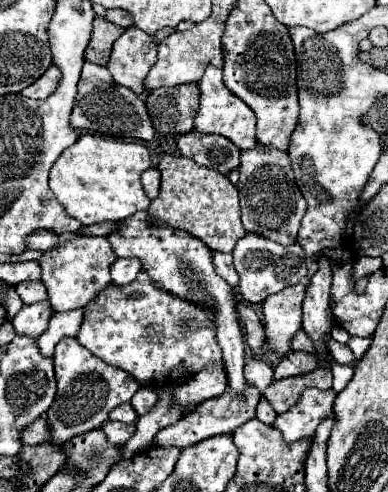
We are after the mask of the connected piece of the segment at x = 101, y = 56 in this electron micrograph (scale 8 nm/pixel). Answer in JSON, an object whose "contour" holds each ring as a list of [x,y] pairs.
{"contour":[[[97,16],[93,20],[93,36],[91,36],[89,46],[85,50],[85,60],[93,62],[93,64],[99,64],[99,66],[107,66],[111,46],[117,40],[117,36],[121,36],[123,32],[125,32],[125,28],[115,26],[109,20]]]}

